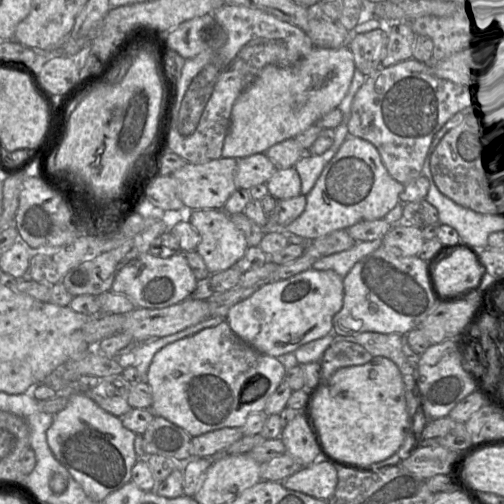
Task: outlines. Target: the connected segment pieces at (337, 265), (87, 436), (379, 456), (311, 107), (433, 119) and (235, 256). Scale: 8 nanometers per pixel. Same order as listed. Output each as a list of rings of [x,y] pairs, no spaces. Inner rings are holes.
[[[382,239],[356,242],[351,248],[320,257],[313,265],[315,270],[333,270],[345,277],[356,262],[382,246]]]
[[[68,395],[66,407],[54,415],[46,437],[55,458],[92,501],[102,501],[131,481],[132,468],[138,460],[134,451],[136,434],[125,428],[119,417],[102,409],[86,395]]]
[[[377,356],[365,364],[338,369],[323,385],[316,385],[308,417],[332,459],[362,466],[382,463],[398,451],[410,429],[398,367],[390,359]]]
[[[347,46],[314,47],[294,65],[265,66],[232,106],[222,157],[243,158],[265,153],[271,146],[295,138],[319,118],[338,108],[349,90],[355,69],[353,54]]]
[[[413,58],[389,67],[379,67],[366,76],[353,98],[347,121],[348,136],[356,136],[372,143],[389,175],[401,184],[407,184],[421,175],[434,135],[452,116],[477,99],[475,88],[478,87],[440,79],[432,70],[432,63],[420,62]]]
[[[224,209],[187,210],[187,221],[200,235],[200,242],[195,250],[203,258],[210,275],[234,266],[244,256],[248,248],[245,235]]]

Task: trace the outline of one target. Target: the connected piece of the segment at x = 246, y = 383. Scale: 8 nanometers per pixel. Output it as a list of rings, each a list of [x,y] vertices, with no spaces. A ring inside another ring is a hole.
[[[224,320],[217,326],[202,329],[191,336],[184,337],[166,345],[154,355],[146,375],[146,382],[149,384],[152,391],[152,405],[150,409],[155,416],[163,417],[173,424],[181,427],[191,437],[199,436],[206,432],[221,428],[241,427],[245,423],[249,414],[263,411],[265,409],[268,398],[273,394],[273,392],[284,379],[285,371],[286,369],[276,357],[258,352],[248,343],[240,339],[231,330],[227,321]]]

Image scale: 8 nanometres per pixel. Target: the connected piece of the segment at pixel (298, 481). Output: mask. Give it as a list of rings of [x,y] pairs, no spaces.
[[[320,460],[303,466],[299,471],[280,481],[286,489],[326,501],[333,495],[337,482],[337,468]]]

